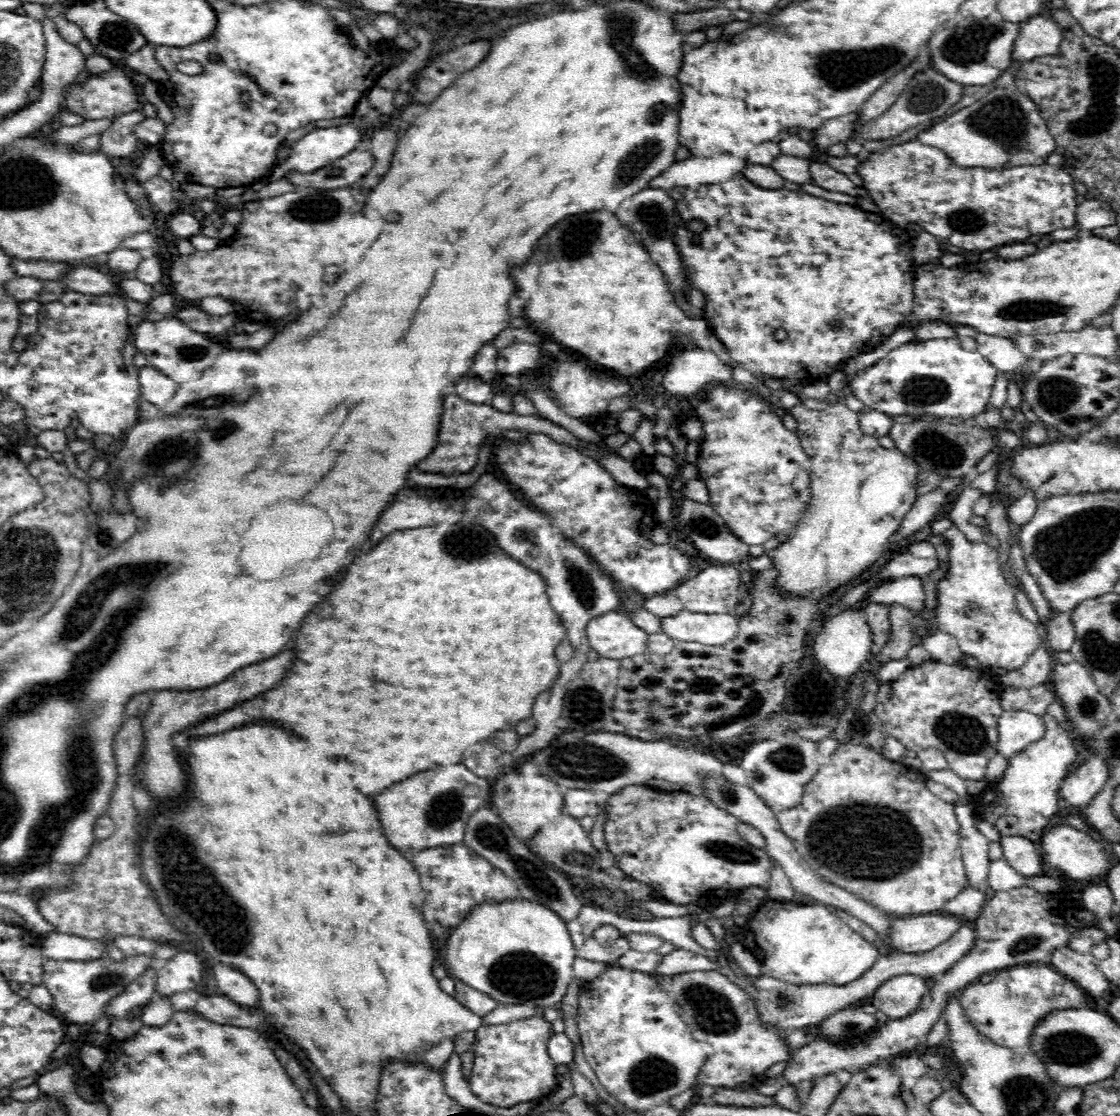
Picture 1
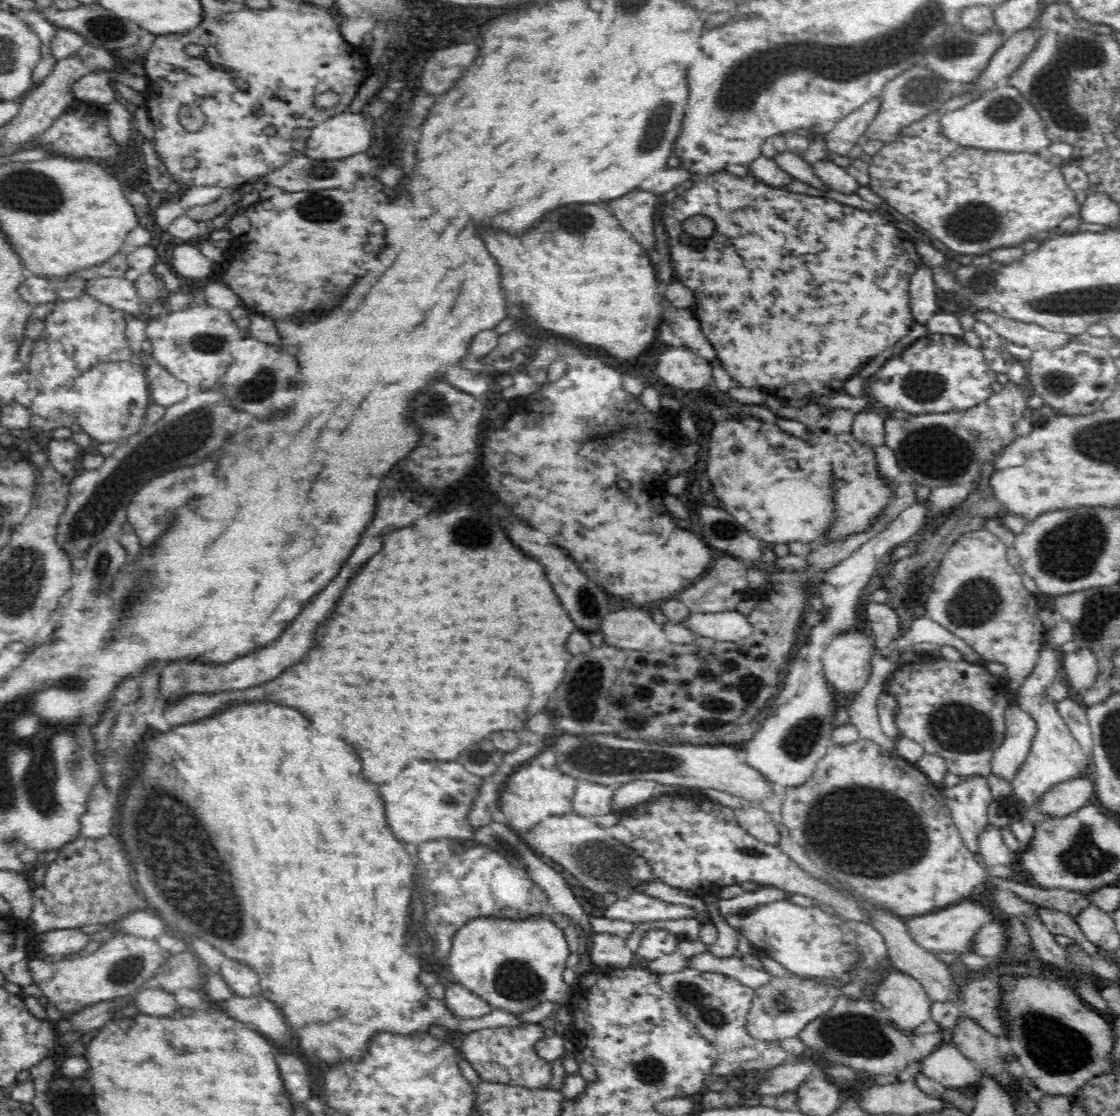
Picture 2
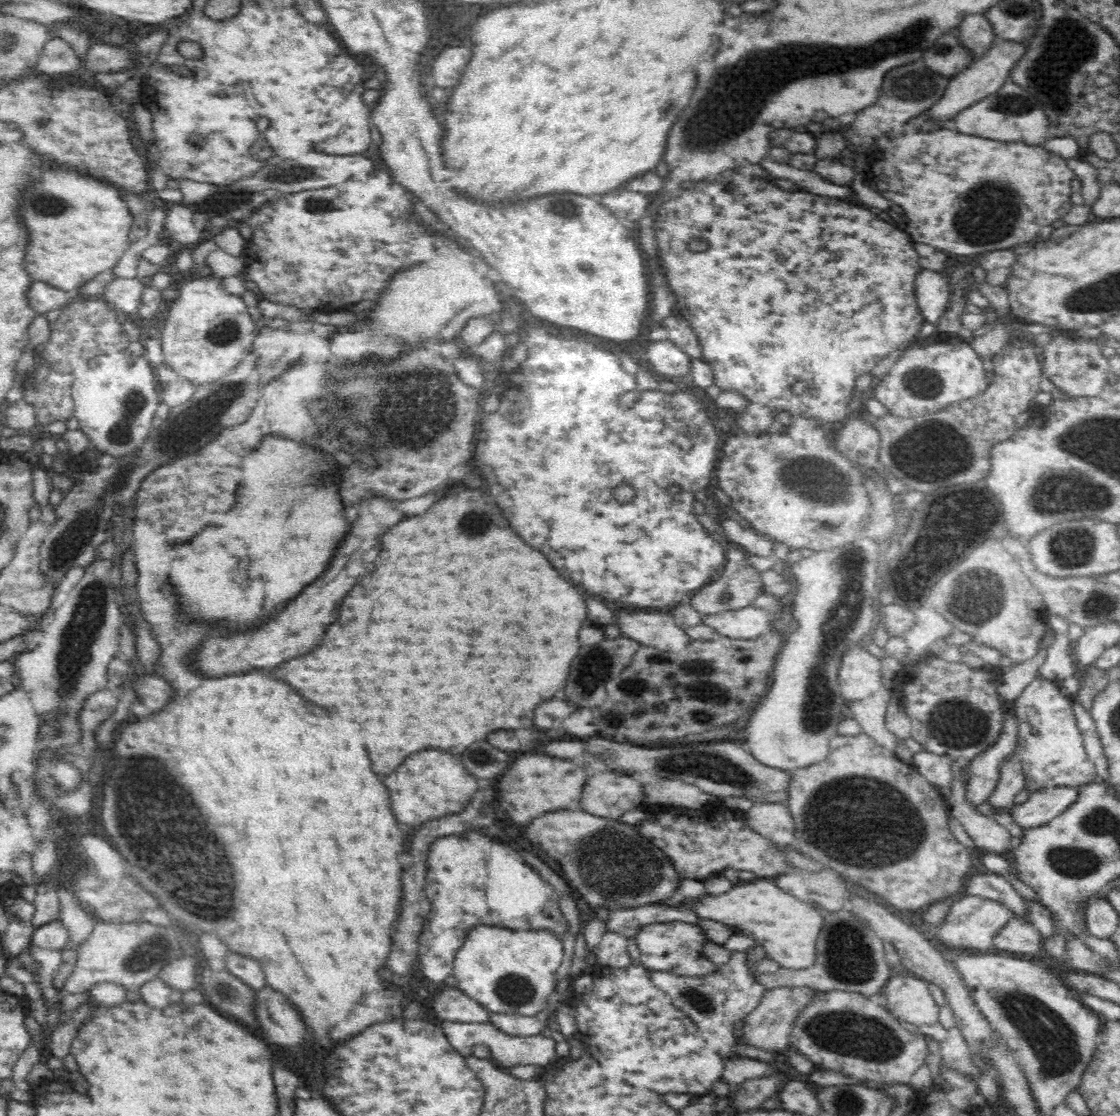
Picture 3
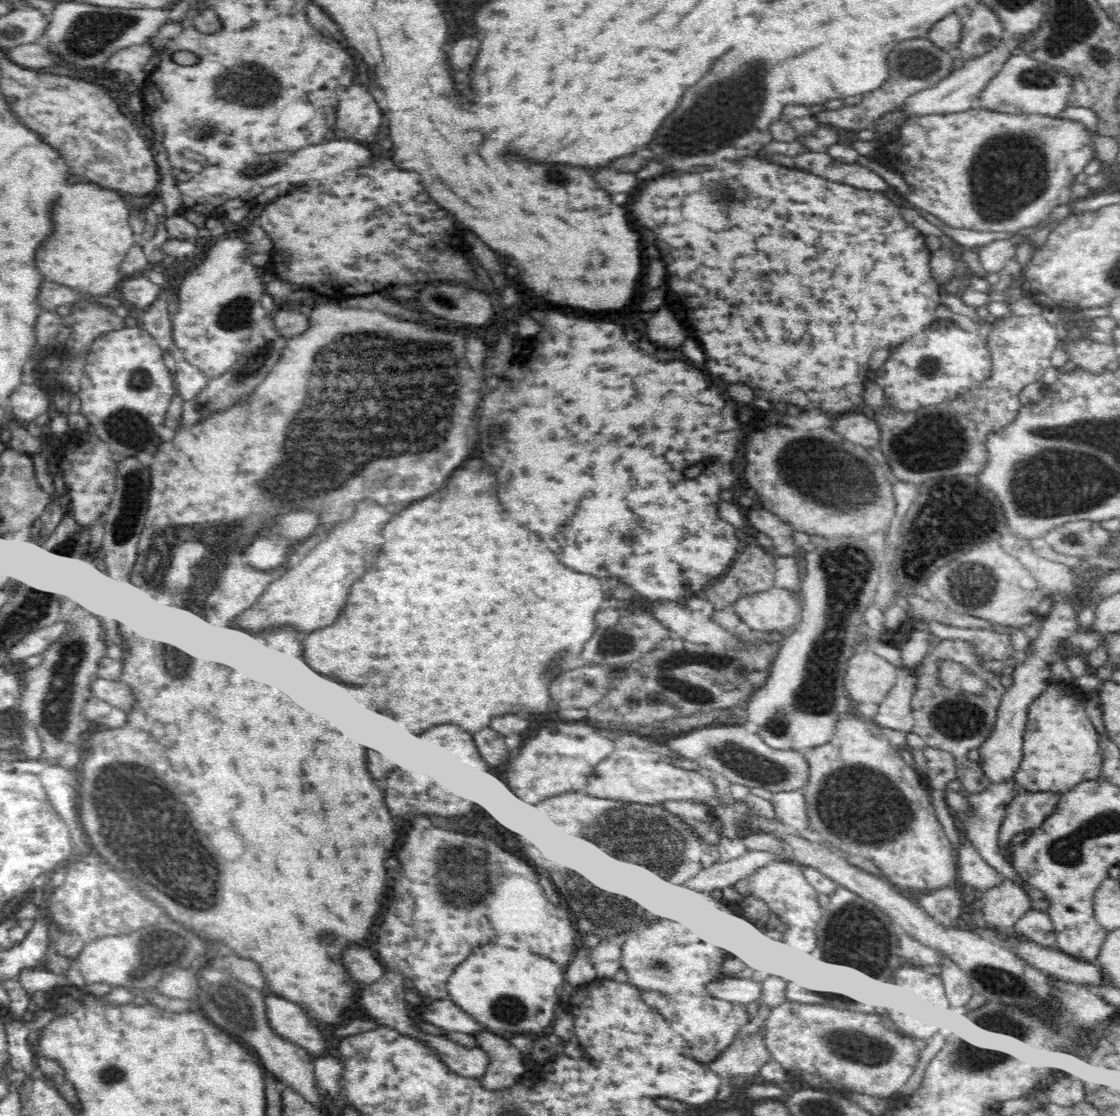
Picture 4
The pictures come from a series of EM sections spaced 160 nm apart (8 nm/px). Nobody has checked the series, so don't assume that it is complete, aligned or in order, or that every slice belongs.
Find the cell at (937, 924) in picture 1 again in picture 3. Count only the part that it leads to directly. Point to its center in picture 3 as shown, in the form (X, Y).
(973, 921)

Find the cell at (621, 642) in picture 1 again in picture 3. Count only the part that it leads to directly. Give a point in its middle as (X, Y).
(663, 631)

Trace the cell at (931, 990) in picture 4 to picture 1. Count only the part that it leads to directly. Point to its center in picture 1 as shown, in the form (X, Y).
(899, 997)

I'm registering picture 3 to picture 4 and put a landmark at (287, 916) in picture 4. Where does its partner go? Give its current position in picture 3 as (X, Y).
(291, 907)

